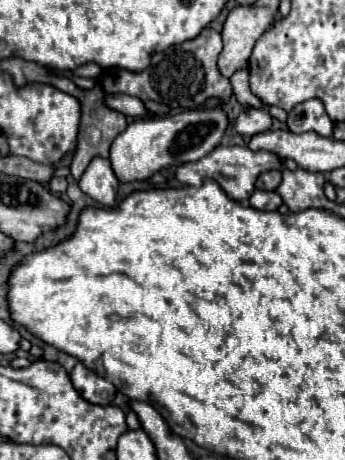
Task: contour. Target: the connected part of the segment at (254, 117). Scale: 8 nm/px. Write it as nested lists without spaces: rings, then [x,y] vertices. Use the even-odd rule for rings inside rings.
[[[248,107],[234,121],[234,129],[242,137],[252,137],[252,135],[258,135],[258,133],[264,133],[270,127],[272,127],[272,117],[264,109],[252,109],[252,107]]]

